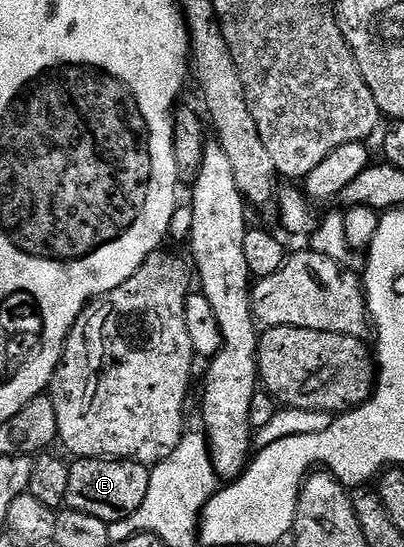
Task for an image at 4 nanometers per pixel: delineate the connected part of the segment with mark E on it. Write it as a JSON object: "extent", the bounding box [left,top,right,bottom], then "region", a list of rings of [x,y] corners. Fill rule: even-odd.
{"extent":[65,458,150,523],"region":[[[74,458],[69,463],[71,478],[67,484],[67,497],[65,502],[68,510],[79,513],[91,513],[91,517],[99,517],[104,523],[123,521],[143,505],[143,497],[147,497],[150,468],[143,463],[136,463],[134,459],[82,459]]]}

